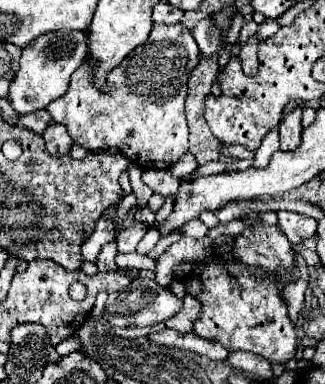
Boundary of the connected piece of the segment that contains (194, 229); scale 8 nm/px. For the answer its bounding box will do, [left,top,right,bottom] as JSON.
[181,219,209,239]

